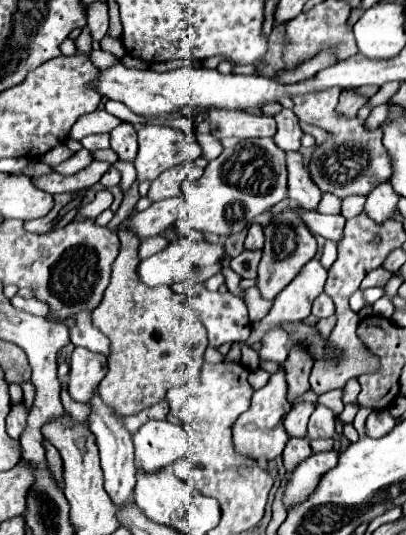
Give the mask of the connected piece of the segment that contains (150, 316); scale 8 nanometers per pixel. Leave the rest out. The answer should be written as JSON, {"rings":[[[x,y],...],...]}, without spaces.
{"rings":[[[121,229],[121,249],[113,263],[111,283],[101,305],[91,313],[93,325],[111,341],[109,375],[99,383],[99,397],[119,415],[135,415],[165,399],[171,387],[187,383],[199,385],[205,363],[207,329],[191,309],[187,295],[175,293],[167,285],[143,287],[135,275],[139,237]]]}

